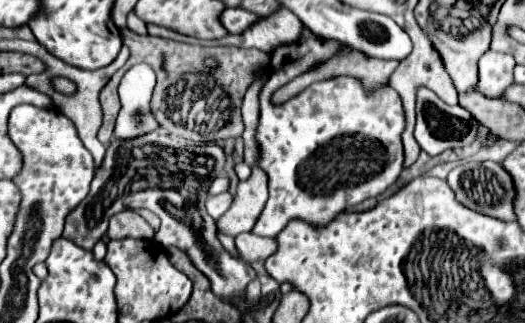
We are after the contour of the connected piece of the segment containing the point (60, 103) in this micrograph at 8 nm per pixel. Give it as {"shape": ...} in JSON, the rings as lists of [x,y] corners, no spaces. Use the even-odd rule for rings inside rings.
{"shape":[[[119,52],[119,56],[115,58],[115,62],[111,62],[111,66],[105,66],[103,70],[79,70],[79,68],[75,68],[75,66],[67,66],[65,62],[53,60],[43,74],[33,74],[33,76],[25,78],[25,86],[47,94],[47,96],[53,100],[55,108],[57,108],[59,112],[63,112],[63,114],[75,124],[83,146],[93,154],[93,160],[95,160],[97,166],[101,164],[101,160],[103,160],[103,156],[105,156],[105,146],[97,140],[97,130],[99,130],[99,126],[101,126],[101,116],[103,116],[101,104],[99,104],[99,93],[101,92],[101,88],[107,84],[107,80],[113,76],[113,72],[115,72],[117,68],[121,68],[121,52]],[[57,76],[63,76],[63,78],[69,78],[71,82],[75,82],[75,84],[77,84],[77,92],[71,94],[71,96],[65,96],[65,94],[59,94],[57,90],[53,90],[51,80],[57,78]]]}

